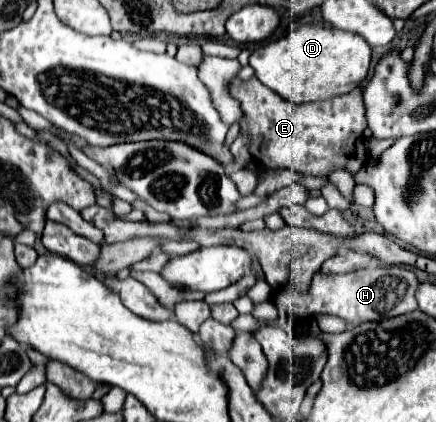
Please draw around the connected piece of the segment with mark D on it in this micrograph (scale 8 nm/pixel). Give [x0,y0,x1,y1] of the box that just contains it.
[249,24,371,103]

